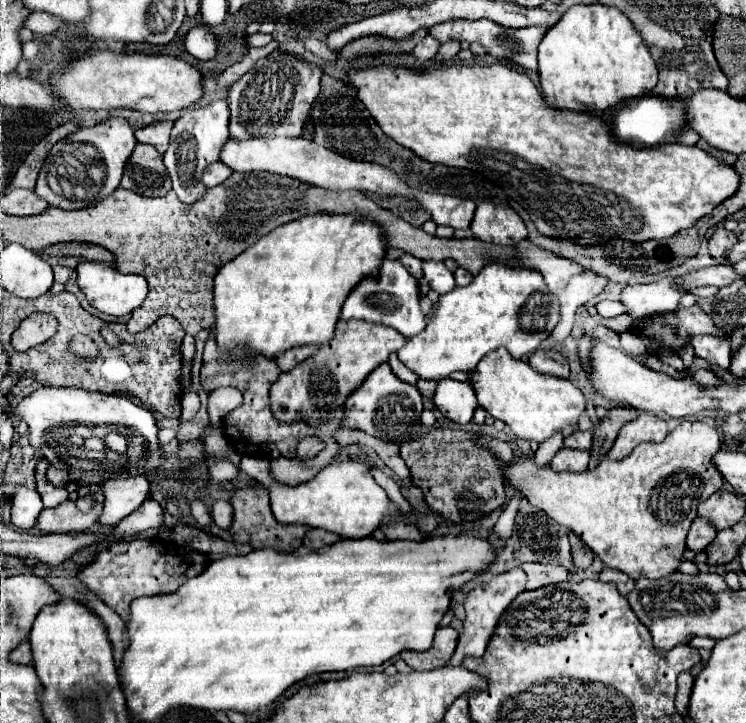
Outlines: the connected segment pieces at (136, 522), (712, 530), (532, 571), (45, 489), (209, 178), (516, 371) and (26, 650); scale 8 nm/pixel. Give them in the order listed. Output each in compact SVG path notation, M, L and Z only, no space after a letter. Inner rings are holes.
M148 498L134 514L130 514L124 522L120 522L114 532L108 536L108 542L112 540L120 540L120 538L128 538L134 536L136 532L142 530L160 530L164 526L164 516L162 516L162 508L158 502L154 502L152 498Z
M698 516L698 518L692 522L692 528L690 528L690 532L688 532L688 540L686 540L688 550L692 550L692 552L702 552L702 550L716 538L716 534L718 534L716 526L714 526L710 520Z
M522 564L522 570L528 576L526 590L536 590L548 584L558 584L568 578L568 570L564 566L552 564Z
M36 472L36 490L40 490L40 496L42 496L42 502L46 508L54 508L58 506L60 502L68 500L68 490L66 488L56 488L48 482L46 476L38 476Z
M214 162L210 164L206 170L204 170L204 176L202 176L202 182L206 188L214 188L218 184L222 184L234 170L228 168L224 162Z
M504 348L492 350L486 354L478 368L470 374L470 384L476 392L478 404L492 414L496 420L502 420L512 428L518 438L544 442L556 430L572 432L580 414L586 412L584 394L566 378L542 374L534 370L526 360L516 360Z
M22 644L20 648L16 648L12 654L10 654L10 662L14 664L24 664L28 666L32 662L32 654L30 654L30 644Z

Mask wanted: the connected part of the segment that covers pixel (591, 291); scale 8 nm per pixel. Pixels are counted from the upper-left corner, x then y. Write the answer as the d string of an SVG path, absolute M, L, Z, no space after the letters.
M520 240L516 246L514 246L514 256L518 262L522 262L526 268L532 268L532 270L538 270L542 276L544 276L544 282L546 286L550 288L552 294L558 296L560 300L560 310L562 310L562 318L560 318L560 324L556 326L556 330L552 332L552 336L540 346L540 348L554 348L558 342L564 342L566 336L570 334L572 330L572 322L574 322L574 312L578 306L586 304L588 300L594 300L608 284L608 278L596 274L594 270L588 270L568 258L562 258L554 252L548 252L544 248L538 248L534 246L530 240Z

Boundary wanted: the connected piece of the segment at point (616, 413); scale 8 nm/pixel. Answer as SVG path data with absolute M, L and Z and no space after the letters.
M612 408L608 410L608 414L594 426L594 436L592 436L592 450L590 450L590 466L588 468L596 468L598 462L606 456L606 452L612 448L620 428L638 418L638 410L634 408Z

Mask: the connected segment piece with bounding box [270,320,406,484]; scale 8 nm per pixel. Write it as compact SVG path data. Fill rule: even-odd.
M340 320L336 336L328 344L322 344L314 356L310 356L302 364L296 364L296 368L292 368L290 372L282 372L278 376L278 380L270 388L270 402L274 416L280 422L288 422L294 418L308 422L314 428L316 436L324 440L326 448L312 460L278 458L270 462L270 474L276 482L280 484L308 482L338 456L340 446L334 442L332 434L342 428L340 422L344 418L346 396L352 390L356 390L378 364L386 362L390 352L400 350L404 344L406 338L388 326L380 326L364 320Z

